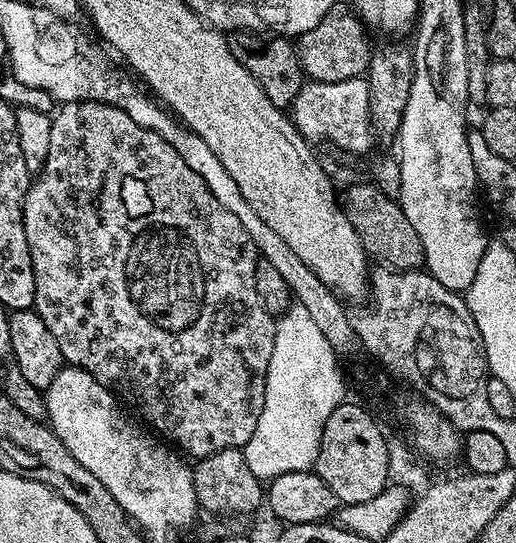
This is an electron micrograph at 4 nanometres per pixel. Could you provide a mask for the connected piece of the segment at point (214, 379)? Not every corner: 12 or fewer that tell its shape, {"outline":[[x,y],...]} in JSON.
{"outline":[[119,107],[23,227],[62,358],[200,459],[275,347],[243,223]]}

